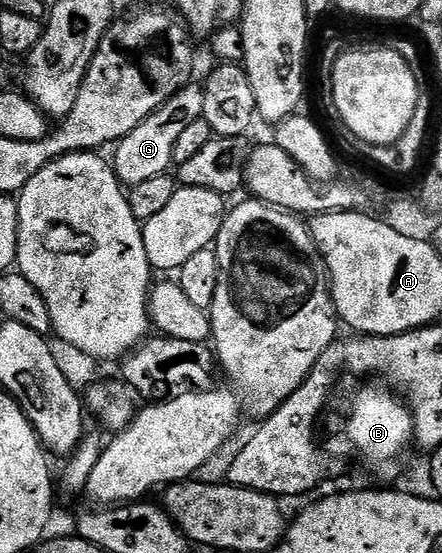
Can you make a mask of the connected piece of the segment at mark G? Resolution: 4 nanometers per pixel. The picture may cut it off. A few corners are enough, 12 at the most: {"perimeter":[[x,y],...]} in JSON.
{"perimeter":[[204,90],[175,93],[116,144],[126,188],[166,174],[182,132],[203,117]]}

